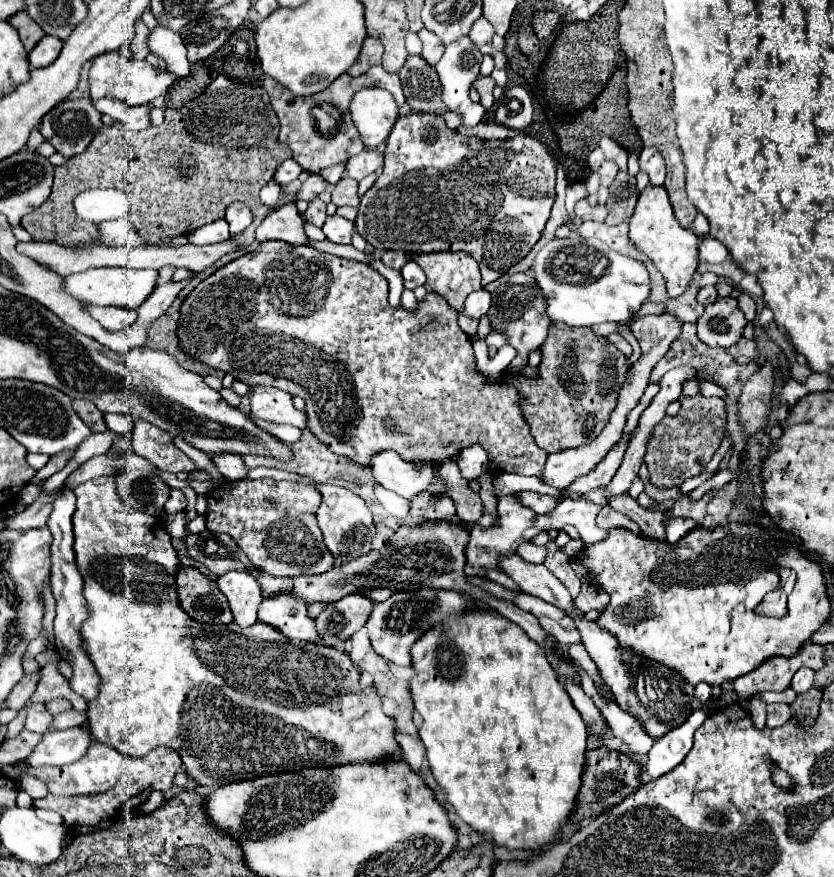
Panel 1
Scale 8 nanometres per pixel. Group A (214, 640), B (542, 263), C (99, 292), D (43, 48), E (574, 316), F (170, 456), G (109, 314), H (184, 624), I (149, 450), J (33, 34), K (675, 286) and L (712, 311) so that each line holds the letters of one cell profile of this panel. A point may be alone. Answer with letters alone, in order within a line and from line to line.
A H
B E
C
D
F I
G
J
K
L

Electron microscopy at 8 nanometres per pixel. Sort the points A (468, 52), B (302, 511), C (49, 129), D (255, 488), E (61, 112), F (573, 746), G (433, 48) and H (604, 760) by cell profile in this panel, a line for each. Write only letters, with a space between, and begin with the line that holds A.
A
B D
C E
F
G
H

